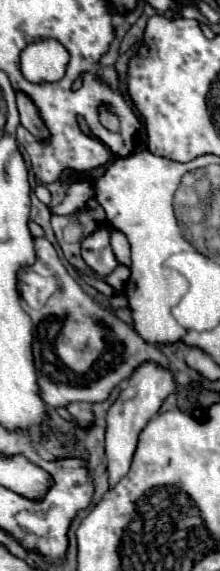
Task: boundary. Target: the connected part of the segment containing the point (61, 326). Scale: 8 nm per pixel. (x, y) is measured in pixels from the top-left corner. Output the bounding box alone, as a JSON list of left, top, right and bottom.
[26,238,172,408]

